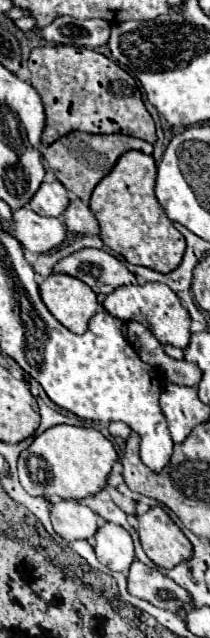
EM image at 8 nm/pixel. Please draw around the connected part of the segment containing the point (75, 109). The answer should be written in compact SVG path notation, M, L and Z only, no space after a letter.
M70 45L36 47L30 53L32 87L40 93L46 111L46 129L42 145L48 147L70 131L86 133L126 133L148 143L156 141L156 127L144 107L136 81L102 53Z

